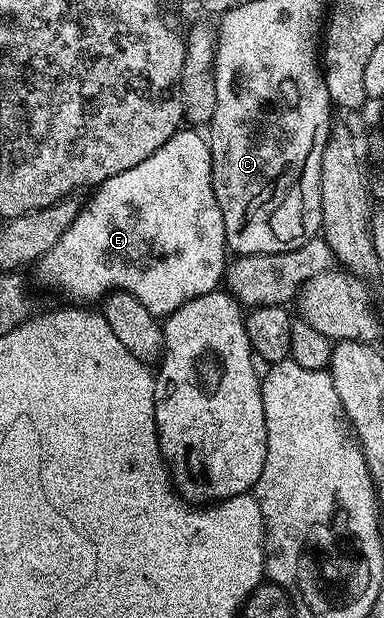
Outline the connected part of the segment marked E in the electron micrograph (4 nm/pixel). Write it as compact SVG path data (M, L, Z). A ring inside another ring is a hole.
M180 130L176 134L172 134L172 138L168 138L168 142L164 142L164 146L160 146L152 155L144 158L144 162L132 166L132 170L124 170L120 174L108 178L103 184L97 185L89 193L89 196L91 195L90 201L87 204L83 203L79 207L78 216L72 222L72 226L68 226L68 230L64 230L64 234L60 234L59 241L37 261L36 269L38 268L39 278L48 287L59 288L70 299L67 300L70 302L94 302L90 300L96 300L98 302L115 289L126 291L128 294L132 294L138 298L148 308L151 314L157 318L171 316L180 306L192 302L192 298L200 298L209 292L219 291L226 274L226 265L228 263L228 249L226 247L226 235L224 234L224 218L220 214L220 206L216 202L216 194L212 186L210 146L207 137L203 133L201 136L198 132L201 131Z

